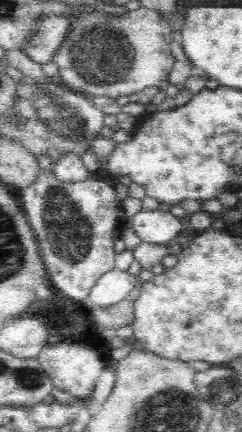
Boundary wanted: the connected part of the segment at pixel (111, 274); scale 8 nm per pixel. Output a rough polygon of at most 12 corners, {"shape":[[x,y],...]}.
{"shape":[[111,269],[98,279],[90,301],[110,307],[128,297],[138,277]]}

